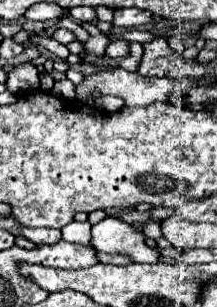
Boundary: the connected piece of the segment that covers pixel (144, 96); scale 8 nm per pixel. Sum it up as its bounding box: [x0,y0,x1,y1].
[76,68,180,108]

